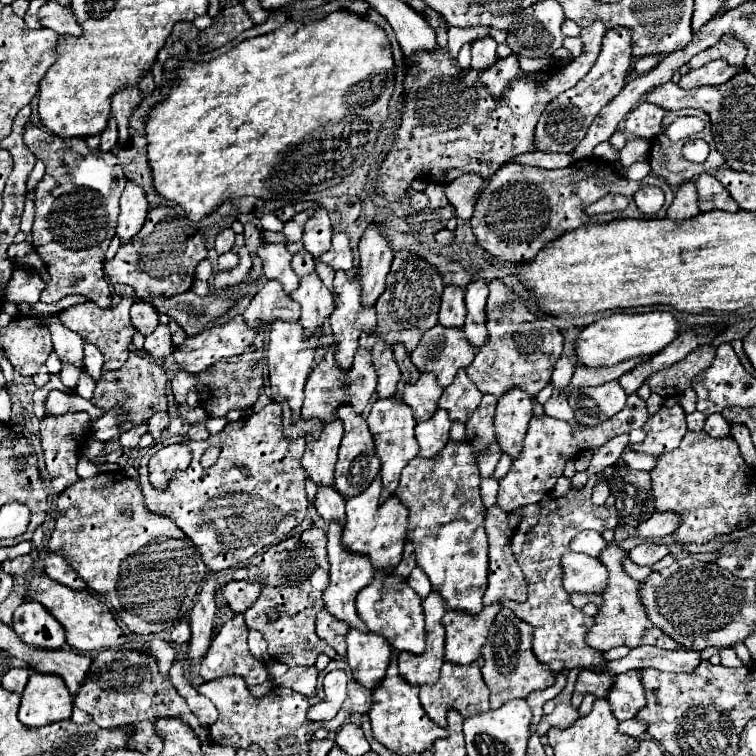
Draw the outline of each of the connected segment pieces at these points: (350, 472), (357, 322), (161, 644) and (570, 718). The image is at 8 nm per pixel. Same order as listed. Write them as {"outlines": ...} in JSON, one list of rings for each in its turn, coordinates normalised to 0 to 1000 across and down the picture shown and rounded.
{"outlines":[[[[450,537],[447,553],[455,561],[455,579],[447,598],[442,646],[452,653],[452,659],[460,661],[460,659],[468,659],[471,653],[479,653],[489,643],[489,638],[500,630],[503,611],[497,606],[497,590],[495,590],[495,582],[492,582],[492,574],[487,569],[481,550],[474,550],[463,537]]],[[[447,360],[442,368],[442,389],[447,392],[444,407],[437,418],[437,431],[444,455],[444,484],[450,489],[463,489],[468,468],[474,463],[474,447],[479,439],[492,442],[497,431],[495,407],[476,405],[476,376],[474,365],[466,370],[455,360]]],[[[201,847],[198,849],[198,865],[209,870],[209,884],[214,892],[220,892],[230,876],[230,868],[233,868],[233,860],[220,849],[220,847]]],[[[757,884],[751,889],[751,902],[749,902],[746,913],[741,915],[741,921],[735,921],[733,926],[720,931],[720,944],[717,944],[717,952],[712,958],[712,971],[714,974],[720,974],[728,963],[749,966],[751,960],[757,960],[757,955],[762,955],[762,950],[767,950],[765,939],[759,939],[757,931],[754,931],[754,921],[757,921],[762,897],[770,886],[772,884]]]]}

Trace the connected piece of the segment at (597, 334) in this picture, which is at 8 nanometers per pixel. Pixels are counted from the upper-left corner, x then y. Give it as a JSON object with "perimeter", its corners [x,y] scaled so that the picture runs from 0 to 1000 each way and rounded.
{"perimeter":[[[817,413],[767,437],[767,442],[759,450],[759,471],[765,481],[772,481],[778,487],[812,484],[839,471],[870,468],[897,442],[899,442],[899,426],[886,413],[854,413],[854,415]]]}

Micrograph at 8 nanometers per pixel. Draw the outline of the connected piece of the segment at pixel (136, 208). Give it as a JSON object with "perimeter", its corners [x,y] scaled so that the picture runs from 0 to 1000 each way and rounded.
{"perimeter":[[[169,241],[159,262],[159,286],[153,302],[153,312],[159,315],[161,323],[169,323],[185,307],[185,302],[193,294],[193,283],[196,283],[196,267],[190,251],[177,241]]]}

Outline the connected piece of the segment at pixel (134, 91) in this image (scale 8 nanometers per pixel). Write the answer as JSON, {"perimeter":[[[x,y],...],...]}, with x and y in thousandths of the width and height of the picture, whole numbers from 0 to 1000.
{"perimeter":[[[172,114],[169,119],[159,119],[148,127],[148,153],[156,161],[156,175],[159,175],[159,190],[169,185],[169,156],[175,143],[180,143],[188,132],[188,122],[183,114]]]}

